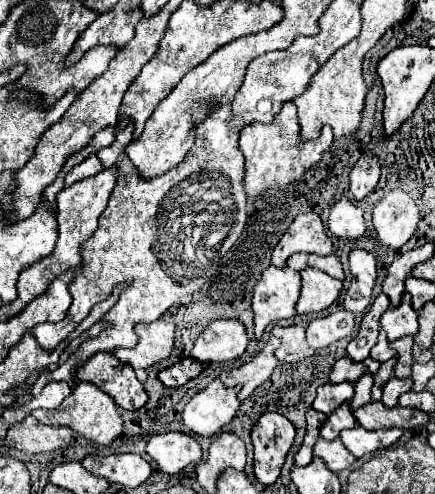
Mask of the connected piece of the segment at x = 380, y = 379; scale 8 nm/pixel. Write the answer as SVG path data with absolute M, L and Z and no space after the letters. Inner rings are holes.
M393 357L393 359L381 363L381 369L373 375L373 377L375 377L375 385L373 385L373 391L371 391L373 401L379 401L379 399L381 399L381 389L383 389L383 385L393 377L393 365L395 365L395 361L397 361L397 359Z

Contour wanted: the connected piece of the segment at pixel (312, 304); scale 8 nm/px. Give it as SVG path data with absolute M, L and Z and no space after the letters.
M303 269L301 271L301 295L297 301L297 313L319 313L325 311L341 291L343 283L329 277L321 269Z

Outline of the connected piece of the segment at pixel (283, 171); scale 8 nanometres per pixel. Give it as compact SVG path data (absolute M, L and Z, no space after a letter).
M293 101L283 103L281 111L275 115L271 123L249 123L241 131L239 147L245 155L245 191L249 197L257 197L263 189L269 189L273 185L289 185L293 181L299 181L307 169L311 169L323 155L323 151L329 149L333 141L331 127L323 127L321 135L317 139L303 141L301 129L297 121L297 107Z

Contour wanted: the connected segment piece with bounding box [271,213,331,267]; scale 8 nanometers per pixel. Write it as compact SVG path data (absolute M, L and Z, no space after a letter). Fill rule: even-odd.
M299 213L293 219L289 229L283 233L279 245L275 247L271 263L275 267L283 267L287 257L293 253L331 253L331 239L327 237L317 213Z

